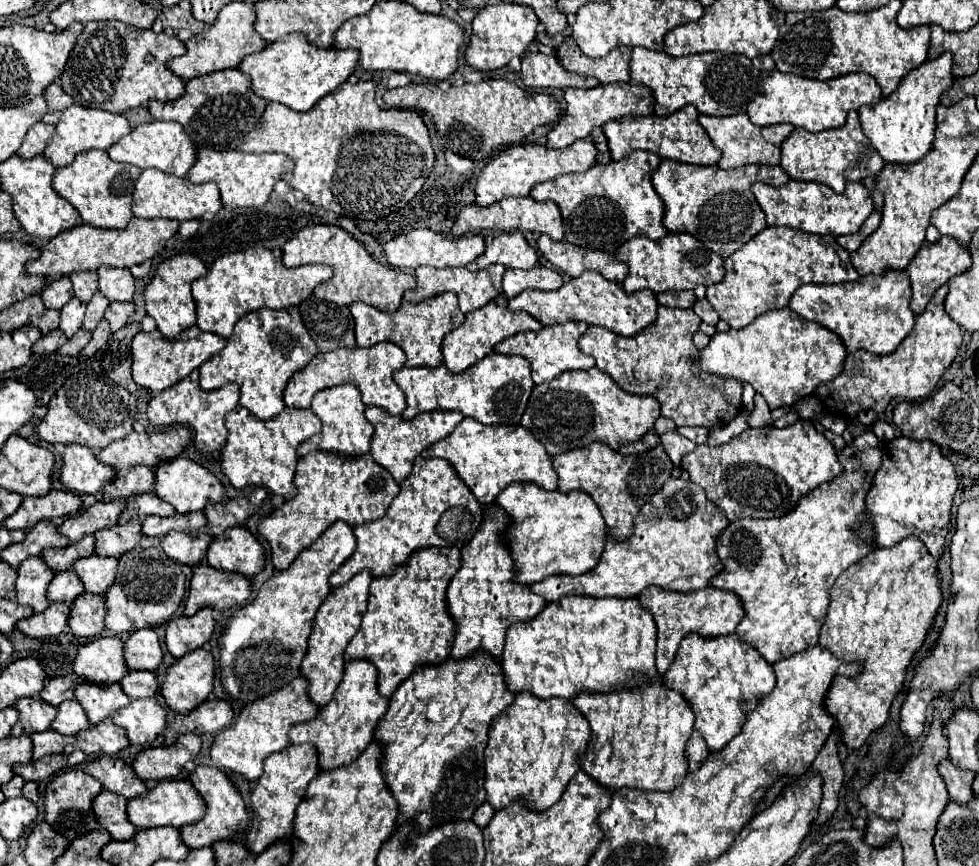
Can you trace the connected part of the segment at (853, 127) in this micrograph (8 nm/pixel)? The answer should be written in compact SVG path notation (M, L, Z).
M850 112L846 124L836 130L824 130L812 134L804 128L794 128L794 132L782 144L780 166L788 172L792 180L820 182L830 186L836 194L842 194L848 182L860 182L866 176L878 174L884 162L862 134L858 112Z

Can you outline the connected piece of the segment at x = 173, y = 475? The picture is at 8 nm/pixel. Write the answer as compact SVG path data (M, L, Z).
M178 456L174 460L166 460L166 464L158 464L154 468L154 476L156 476L154 494L160 500L166 500L168 504L172 504L178 514L198 512L206 506L206 502L224 502L226 500L224 486L220 484L220 480L204 466L200 466L188 458L182 458L182 456Z

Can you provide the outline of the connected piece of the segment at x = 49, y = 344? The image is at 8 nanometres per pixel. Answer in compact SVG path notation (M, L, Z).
M54 330L50 332L48 336L42 336L34 346L32 346L32 352L34 354L50 354L50 352L56 352L58 346L62 346L66 342L66 336L60 332L60 330Z

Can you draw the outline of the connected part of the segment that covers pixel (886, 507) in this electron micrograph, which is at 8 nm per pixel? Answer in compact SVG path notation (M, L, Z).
M894 438L892 442L888 442L884 446L884 456L882 456L882 466L878 468L872 488L866 496L866 516L872 522L872 546L874 548L890 548L894 544L898 544L900 540L904 540L906 536L916 536L918 540L922 540L928 548L928 552L934 558L940 558L944 552L944 542L946 542L946 534L948 534L948 526L950 526L950 508L952 508L952 498L956 494L958 488L958 480L956 480L956 472L954 466L948 458L944 458L940 454L940 448L930 442L930 440L910 440L910 438Z

